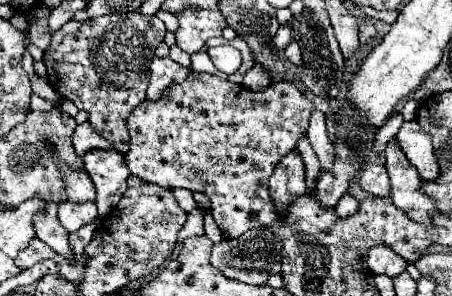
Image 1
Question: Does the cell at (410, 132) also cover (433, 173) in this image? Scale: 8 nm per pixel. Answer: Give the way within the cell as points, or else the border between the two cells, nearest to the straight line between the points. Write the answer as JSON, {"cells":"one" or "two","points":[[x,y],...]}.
{"cells":"one","points":[[420,152]]}

